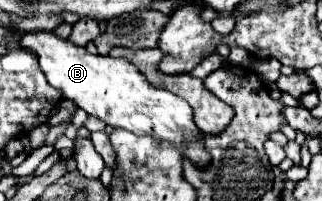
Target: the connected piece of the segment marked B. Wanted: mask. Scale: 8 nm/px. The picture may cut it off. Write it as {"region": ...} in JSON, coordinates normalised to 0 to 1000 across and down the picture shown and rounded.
{"region":[[[165,149],[65,159],[59,219],[121,279],[146,408],[165,438],[183,438],[208,498],[233,507],[270,567],[314,587],[351,637],[388,637],[425,677],[469,667],[481,697],[525,697],[550,716],[562,766],[612,826],[637,826],[649,806],[649,766],[624,706],[624,647],[599,617],[593,527],[525,448],[475,428],[394,289],[345,289],[314,269],[289,279],[270,239],[183,189]]]}

